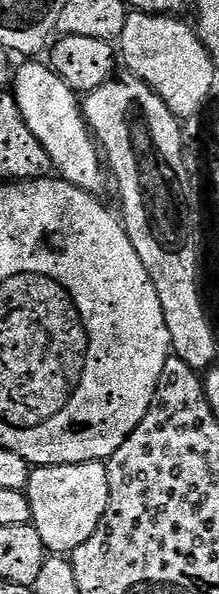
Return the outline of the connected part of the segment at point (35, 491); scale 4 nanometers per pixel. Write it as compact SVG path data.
M102 462L56 464L38 466L31 471L24 492L30 501L33 526L51 553L73 553L103 527L112 503L112 484L110 488L106 467Z

